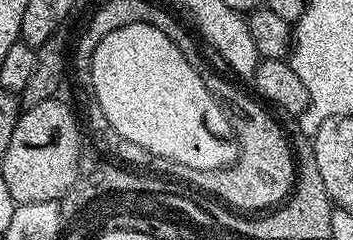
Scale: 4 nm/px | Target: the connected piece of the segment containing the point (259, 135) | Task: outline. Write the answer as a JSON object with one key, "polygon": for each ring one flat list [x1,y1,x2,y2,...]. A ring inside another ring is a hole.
{"polygon":[[209,77,206,83,213,95,223,102,232,123,234,138,240,147,235,163,240,167,240,176,232,180,232,176,212,176,210,171,204,170,196,170,196,176,204,176,205,188,211,193,221,194,224,200,238,207,283,201,291,195,296,182,297,163,291,139,288,140,279,122,273,120,271,111,261,101,256,102,220,78],[232,188,236,188,236,192,232,192]]}

